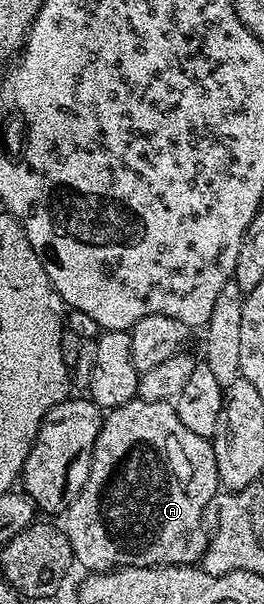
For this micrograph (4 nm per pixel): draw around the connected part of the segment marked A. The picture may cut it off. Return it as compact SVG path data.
M139 398L126 402L122 406L111 409L104 416L104 424L100 427L98 438L94 442L94 454L90 462L90 478L86 478L86 486L74 498L74 502L62 516L62 527L72 547L72 554L77 565L80 564L89 573L111 572L114 568L156 568L159 564L195 565L203 561L204 552L208 549L208 529L204 527L204 511L220 488L218 478L218 462L214 460L214 450L209 437L194 434L194 430L186 430L182 426L182 418L178 418L175 407L169 401L150 402Z

